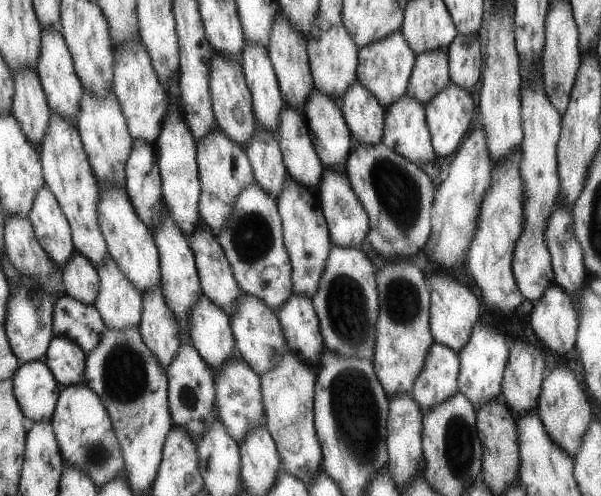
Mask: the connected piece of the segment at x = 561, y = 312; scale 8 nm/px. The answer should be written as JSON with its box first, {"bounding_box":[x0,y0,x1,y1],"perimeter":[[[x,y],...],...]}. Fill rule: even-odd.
{"bounding_box":[531,283,578,353],"perimeter":[[[553,283],[532,304],[531,329],[540,346],[545,345],[555,353],[569,351],[575,343],[578,326],[571,295]]]}

